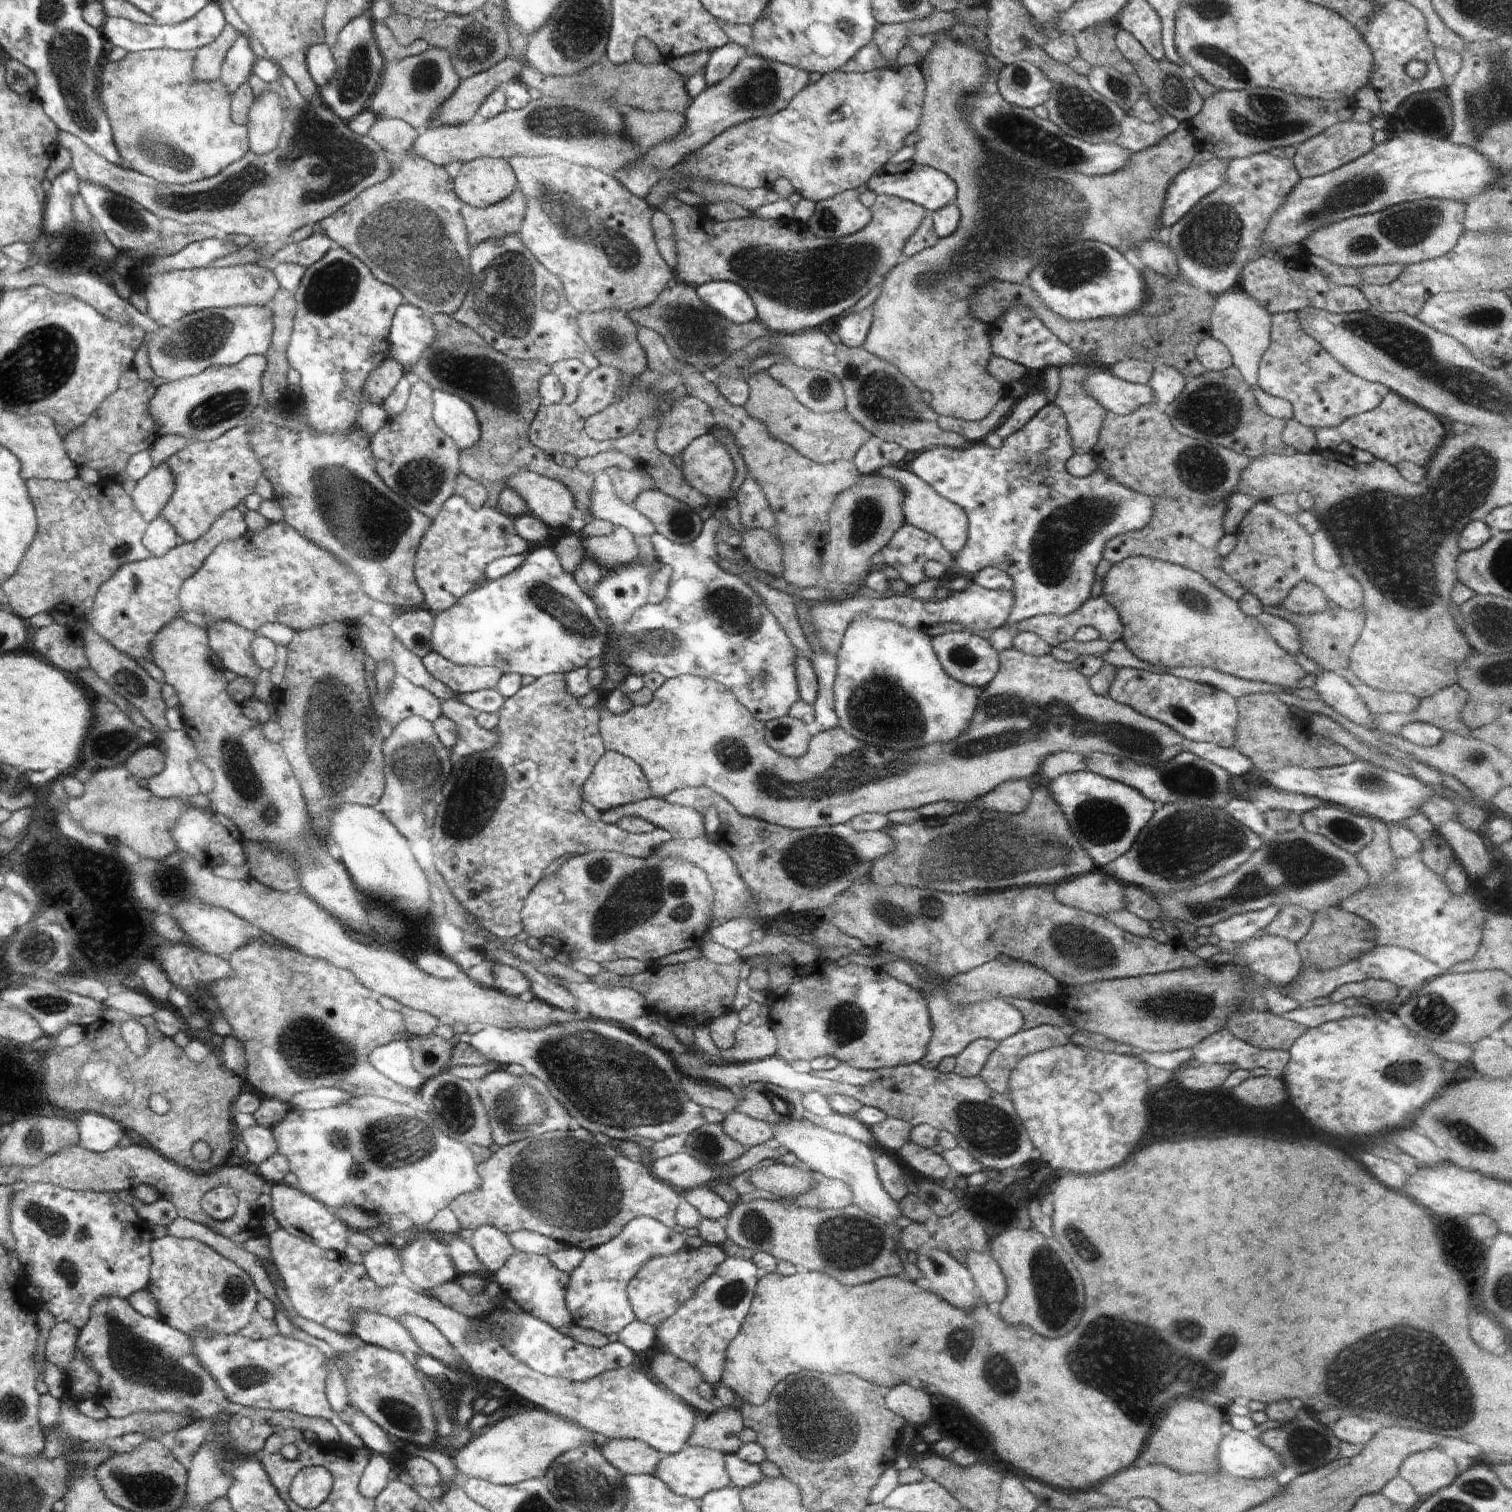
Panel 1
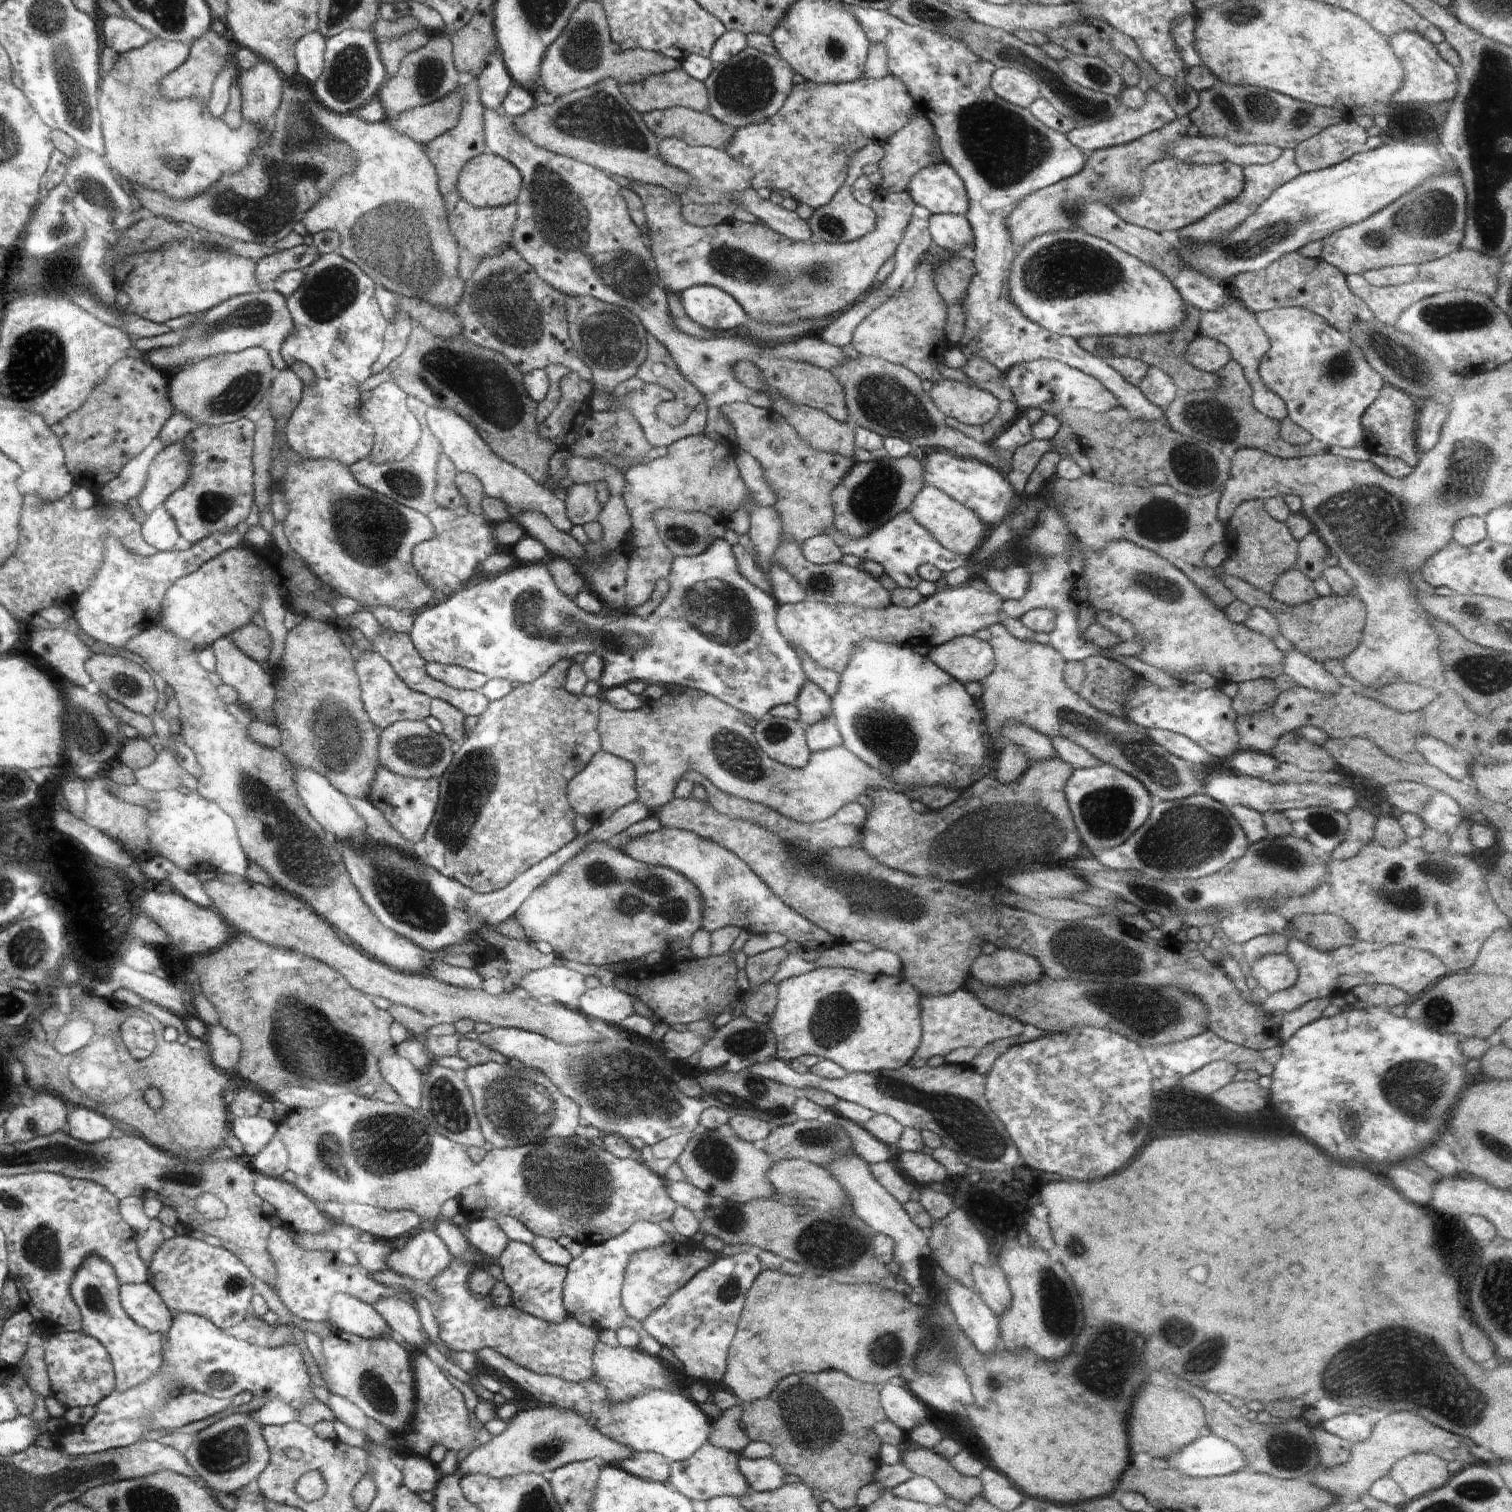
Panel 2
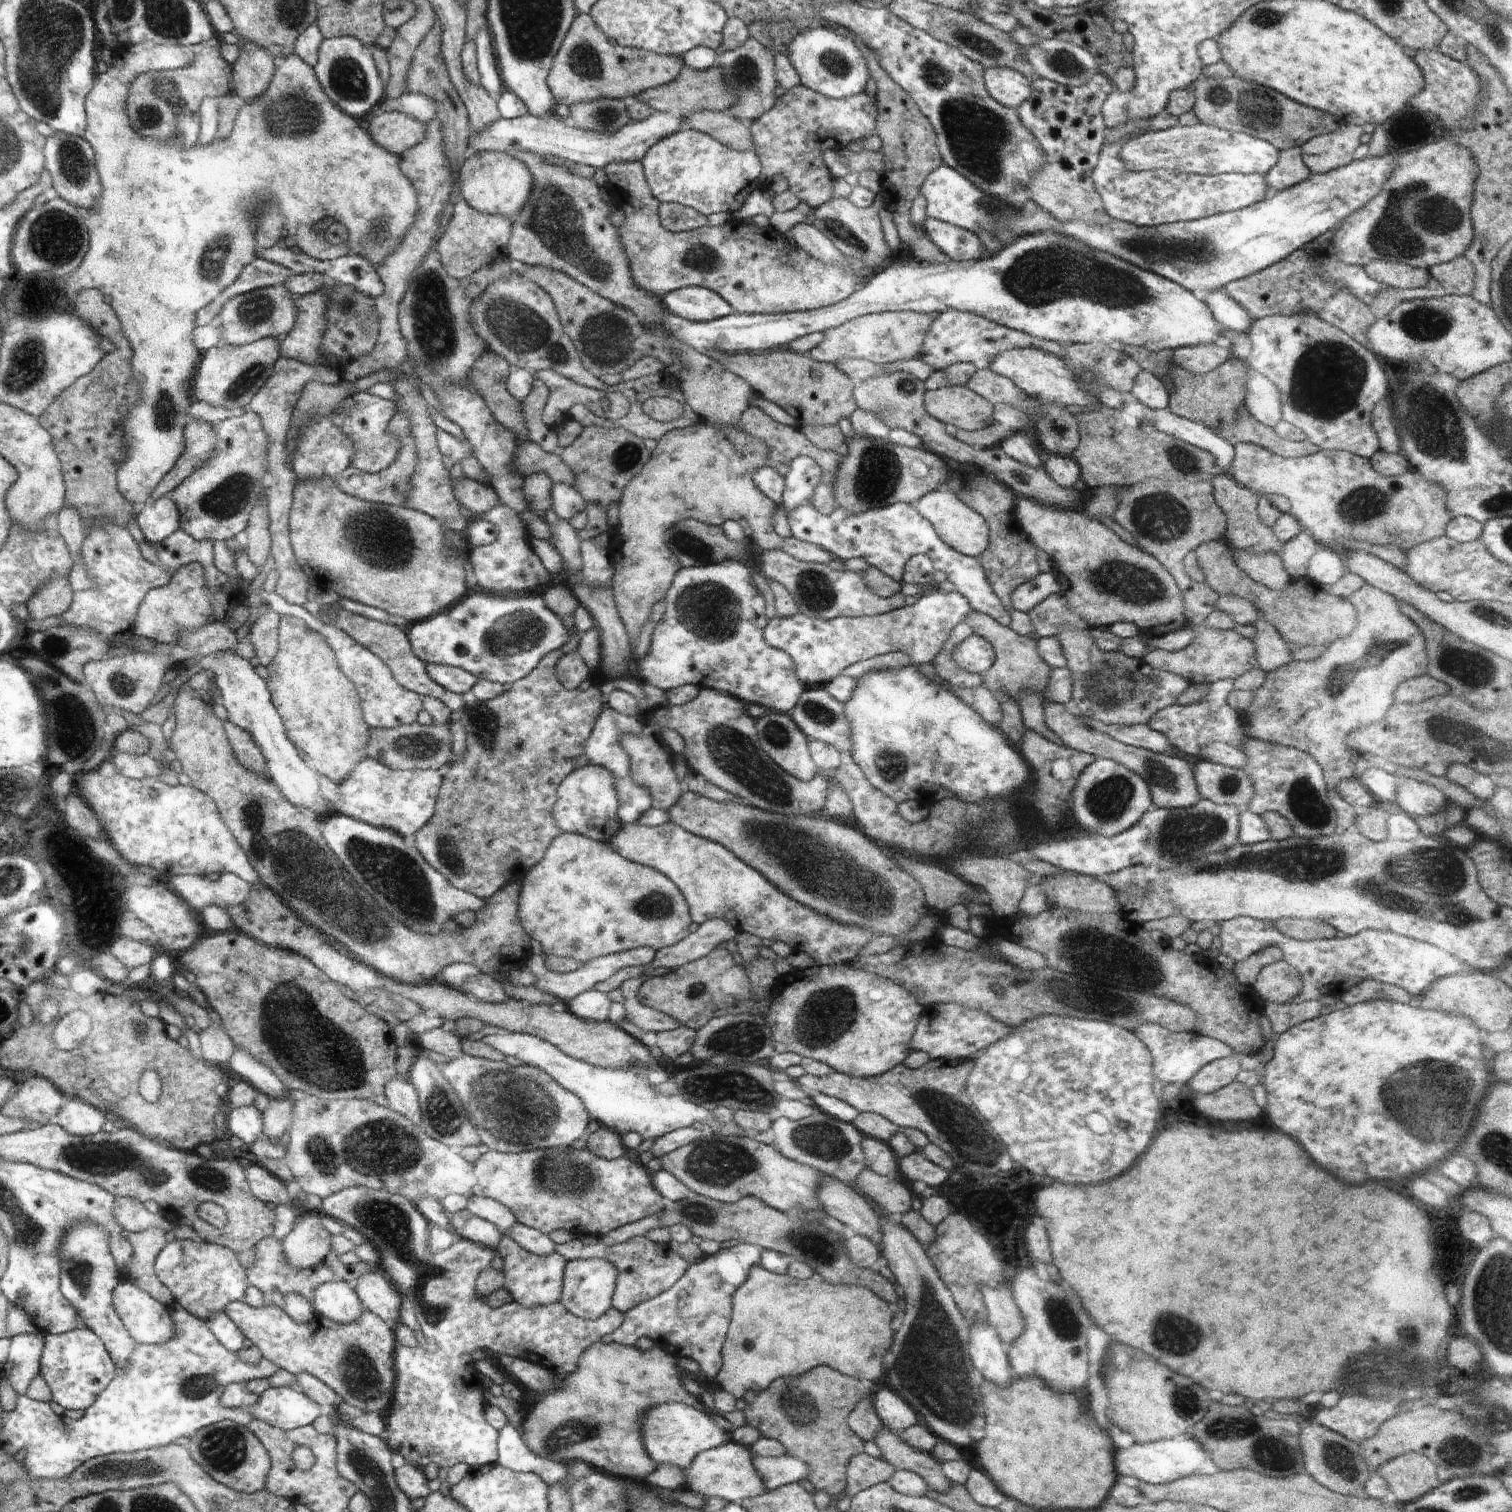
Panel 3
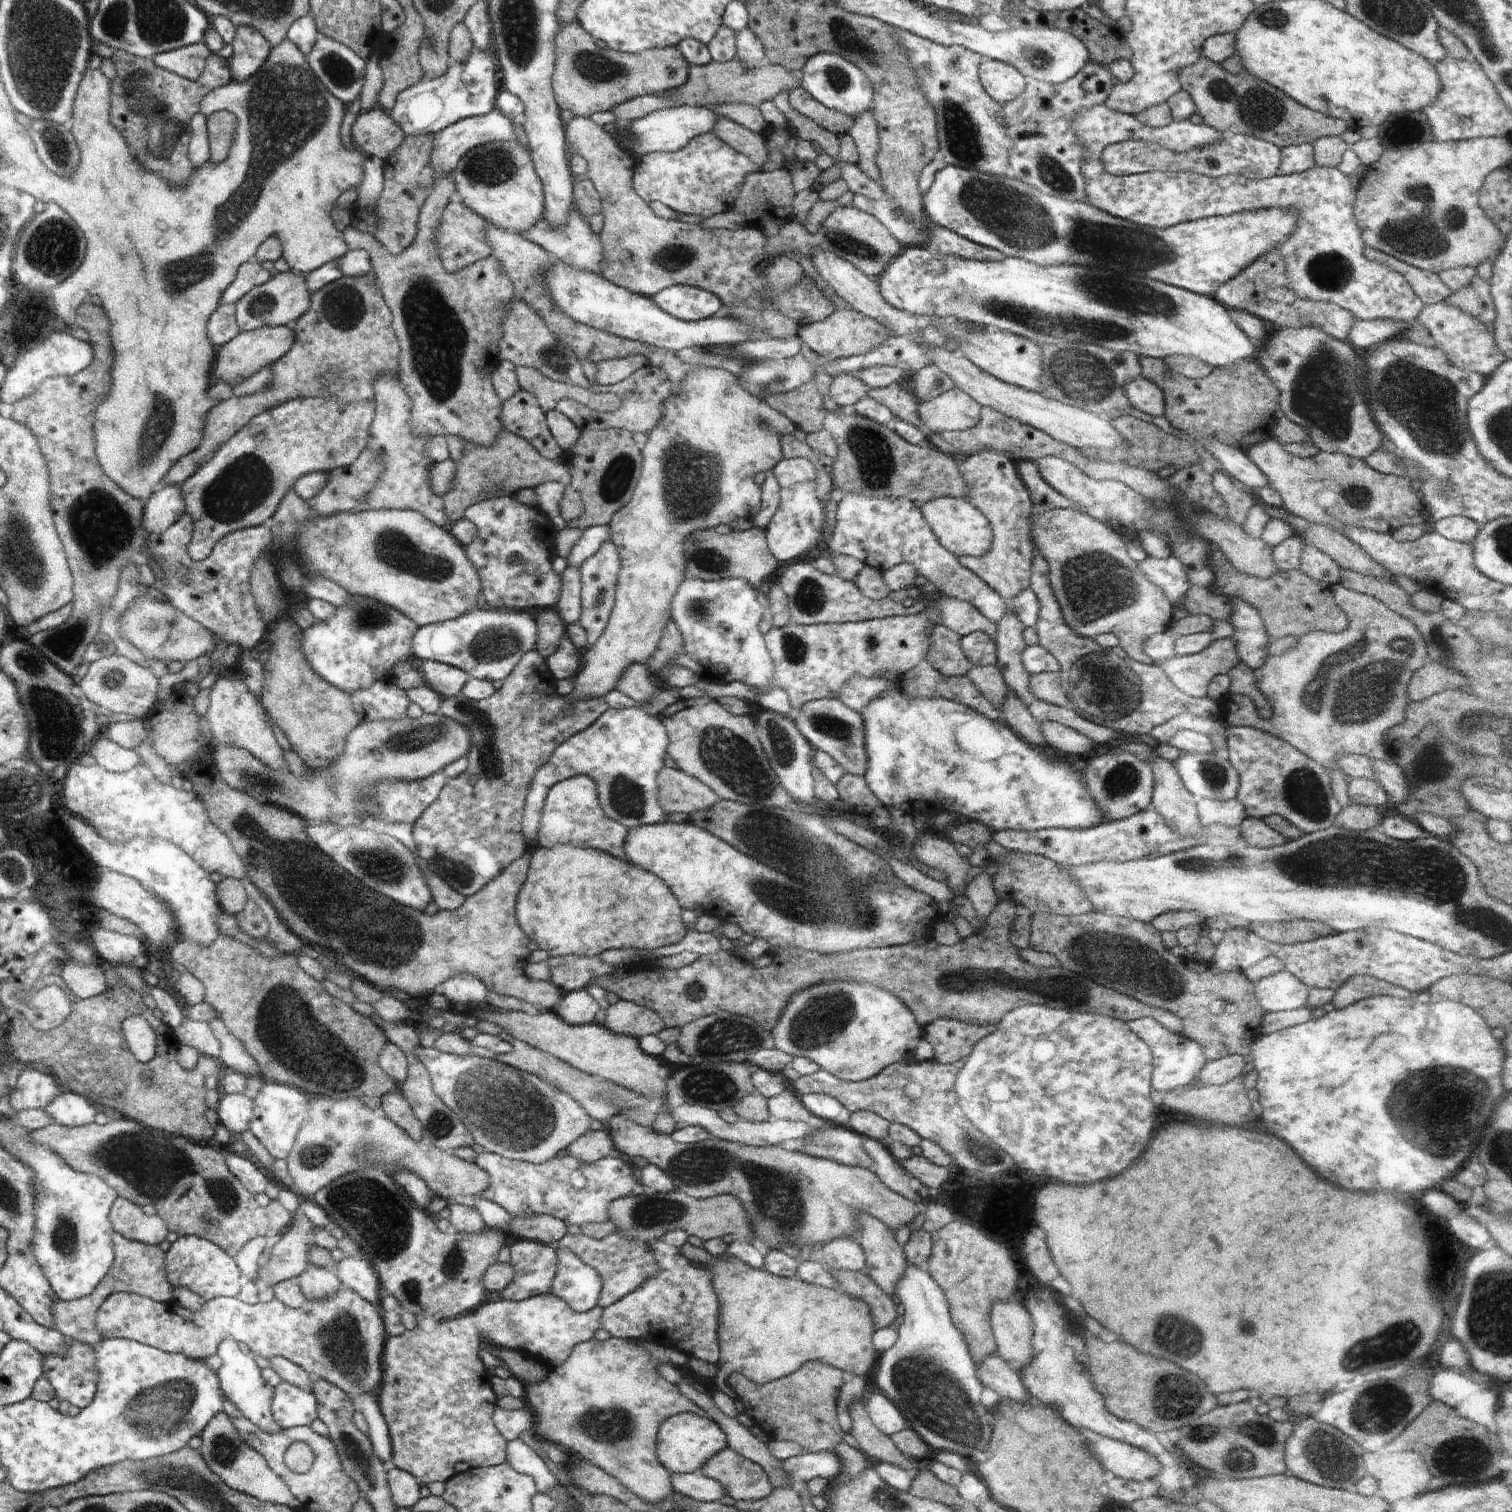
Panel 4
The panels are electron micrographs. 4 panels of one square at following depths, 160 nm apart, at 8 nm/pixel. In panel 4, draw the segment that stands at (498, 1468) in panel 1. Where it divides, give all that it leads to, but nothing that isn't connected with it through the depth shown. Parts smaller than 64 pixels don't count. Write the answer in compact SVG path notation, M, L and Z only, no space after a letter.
M610 1337L605 1341L598 1341L596 1339L590 1339L589 1341L578 1343L572 1349L570 1356L556 1368L552 1368L552 1373L548 1374L543 1381L538 1384L528 1385L522 1382L525 1388L525 1394L528 1398L528 1404L534 1408L535 1414L533 1415L533 1426L532 1430L534 1436L540 1439L542 1442L550 1442L560 1445L566 1450L566 1453L574 1454L580 1456L583 1460L588 1463L592 1463L595 1467L602 1469L607 1472L610 1476L617 1478L617 1481L628 1487L630 1490L635 1492L637 1497L646 1499L647 1501L654 1501L657 1503L660 1499L669 1499L670 1495L675 1495L673 1488L671 1487L670 1477L671 1472L662 1466L661 1461L657 1456L656 1446L657 1446L657 1435L660 1432L661 1422L666 1420L669 1416L689 1412L694 1413L703 1417L708 1417L704 1409L697 1407L689 1398L686 1398L684 1394L679 1391L677 1385L672 1384L666 1379L662 1378L656 1370L656 1362L684 1362L686 1363L688 1356L684 1356L681 1350L675 1349L674 1347L667 1347L666 1345L658 1346L658 1343L650 1342L636 1342L636 1340L624 1340L616 1337Z

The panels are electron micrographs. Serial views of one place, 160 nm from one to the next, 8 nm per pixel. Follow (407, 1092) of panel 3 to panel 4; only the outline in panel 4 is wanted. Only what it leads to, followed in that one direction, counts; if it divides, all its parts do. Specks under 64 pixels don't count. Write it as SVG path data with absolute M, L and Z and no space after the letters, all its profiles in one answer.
M400 1090L399 1092L389 1092L384 1096L381 1110L387 1117L390 1117L390 1120L401 1125L415 1141L424 1140L421 1121L417 1119L408 1099Z

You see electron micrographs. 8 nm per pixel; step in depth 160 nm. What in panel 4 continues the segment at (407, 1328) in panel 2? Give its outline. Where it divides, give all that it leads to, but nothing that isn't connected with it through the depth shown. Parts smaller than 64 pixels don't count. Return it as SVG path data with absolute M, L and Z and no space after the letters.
M347 1257L332 1269L344 1288L353 1290L372 1304L379 1304L383 1289L374 1267L362 1258Z

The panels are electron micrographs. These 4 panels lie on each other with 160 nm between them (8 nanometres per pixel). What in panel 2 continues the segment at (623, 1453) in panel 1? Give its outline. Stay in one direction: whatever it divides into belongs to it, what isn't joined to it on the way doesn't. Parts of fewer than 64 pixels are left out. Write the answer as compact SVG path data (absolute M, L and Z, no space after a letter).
M638 1452L630 1460L622 1460L620 1468L641 1479L668 1482L671 1461L654 1452Z

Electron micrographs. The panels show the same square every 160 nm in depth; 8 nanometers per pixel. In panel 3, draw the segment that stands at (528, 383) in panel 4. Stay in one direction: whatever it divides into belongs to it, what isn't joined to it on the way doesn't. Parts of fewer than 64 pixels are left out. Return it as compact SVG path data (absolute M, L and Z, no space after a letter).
M552 369L532 372L532 374L533 378L538 377L549 385L549 400L542 411L542 421L546 426L556 430L570 420L569 408L572 405L586 405L589 410L594 410L598 414L601 394L598 389L582 386Z

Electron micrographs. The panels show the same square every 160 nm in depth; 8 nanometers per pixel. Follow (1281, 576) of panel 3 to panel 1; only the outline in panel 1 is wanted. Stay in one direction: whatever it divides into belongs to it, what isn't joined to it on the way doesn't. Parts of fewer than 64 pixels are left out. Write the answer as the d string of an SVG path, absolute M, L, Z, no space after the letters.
M1301 581L1294 585L1281 606L1291 613L1321 613L1328 602L1323 590L1312 583Z

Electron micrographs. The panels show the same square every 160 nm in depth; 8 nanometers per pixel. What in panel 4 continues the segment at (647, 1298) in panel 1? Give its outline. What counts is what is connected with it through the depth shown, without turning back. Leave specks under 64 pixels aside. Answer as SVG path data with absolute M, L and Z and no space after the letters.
M566 1233L556 1245L557 1247L567 1247L580 1260L594 1267L603 1280L602 1292L598 1299L597 1306L605 1309L607 1306L618 1302L632 1291L639 1289L645 1282L660 1274L660 1265L656 1262L653 1250L642 1241L633 1241L620 1233L608 1235L600 1240L587 1237L580 1233L572 1235Z

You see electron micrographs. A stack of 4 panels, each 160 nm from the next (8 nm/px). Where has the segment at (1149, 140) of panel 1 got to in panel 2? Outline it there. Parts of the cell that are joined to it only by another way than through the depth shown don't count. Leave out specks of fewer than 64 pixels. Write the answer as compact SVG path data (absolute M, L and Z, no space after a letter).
M1152 88L1145 95L1146 102L1142 108L1131 109L1124 104L1119 104L1114 115L1108 120L1085 127L1076 127L1067 132L1067 137L1072 144L1079 146L1083 151L1091 153L1098 149L1107 149L1135 141L1141 136L1161 129L1164 125L1177 118L1176 113L1169 107L1163 96Z

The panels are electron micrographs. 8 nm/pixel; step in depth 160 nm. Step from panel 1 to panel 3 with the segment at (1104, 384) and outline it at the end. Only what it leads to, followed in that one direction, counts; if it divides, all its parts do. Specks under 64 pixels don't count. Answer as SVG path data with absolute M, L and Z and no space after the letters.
M1037 348L1014 349L1003 352L993 360L993 365L988 370L1012 380L1029 399L1035 401L1038 405L1055 403L1062 407L1071 404L1092 406L1097 401L1100 402L1098 398L1085 393L1085 390L1079 385L1074 374L1071 373L1071 370L1061 358Z

